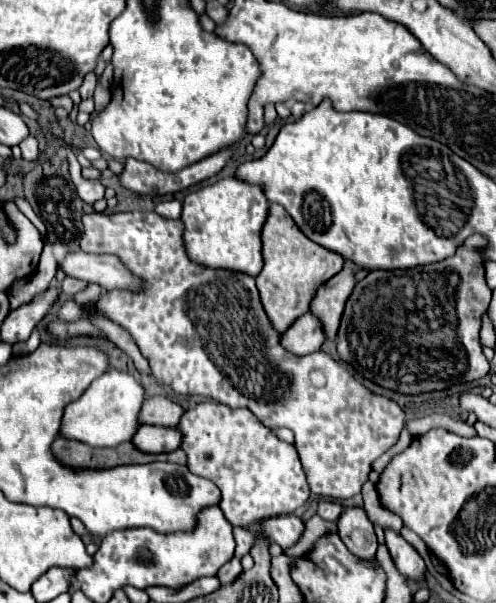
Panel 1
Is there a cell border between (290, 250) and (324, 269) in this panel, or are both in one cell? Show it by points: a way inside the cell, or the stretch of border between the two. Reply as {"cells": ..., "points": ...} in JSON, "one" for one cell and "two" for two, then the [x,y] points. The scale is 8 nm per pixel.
{"cells":"one","points":[[305,263]]}

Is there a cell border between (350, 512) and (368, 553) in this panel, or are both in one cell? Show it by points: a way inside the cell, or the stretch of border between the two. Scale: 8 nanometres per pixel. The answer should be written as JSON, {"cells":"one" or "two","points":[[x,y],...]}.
{"cells":"one","points":[[368,543]]}

